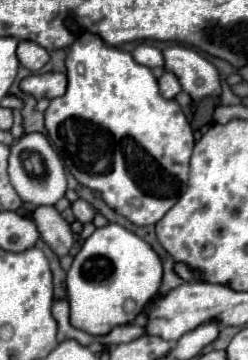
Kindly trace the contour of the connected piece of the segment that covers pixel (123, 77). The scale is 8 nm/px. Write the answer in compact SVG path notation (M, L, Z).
M67 18L65 26L75 34L75 42L69 46L65 58L67 92L53 98L45 110L47 138L79 184L101 192L105 204L129 222L137 226L153 226L185 192L189 158L195 142L193 130L181 106L175 100L161 98L151 68L137 64L129 52L111 48L101 36L83 30L73 18Z

